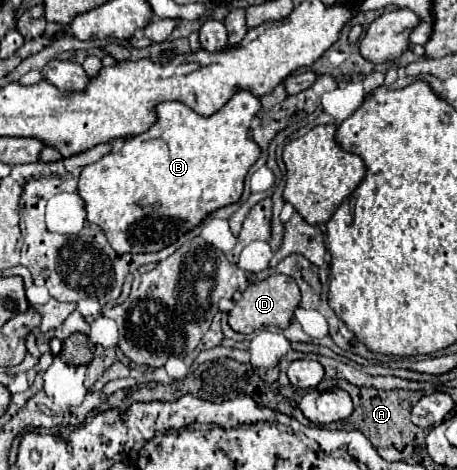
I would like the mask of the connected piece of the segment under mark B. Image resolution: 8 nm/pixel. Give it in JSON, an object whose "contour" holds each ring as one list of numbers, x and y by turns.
{"contour":[[237,92,219,112,205,118,181,102,163,102,155,106,157,122,143,134,125,140,119,152,103,156,99,162,83,168,79,178,79,196,85,202,87,220,97,224,109,244,119,254,159,252,173,244,179,234,195,228,211,212,235,204,241,198,249,168,259,158,259,146,249,140,249,122,259,112,261,102,251,92]]}

